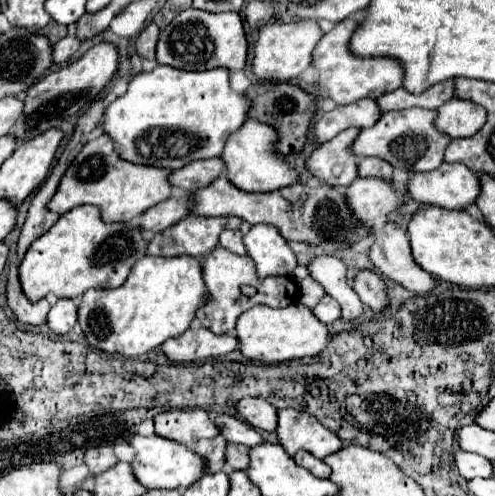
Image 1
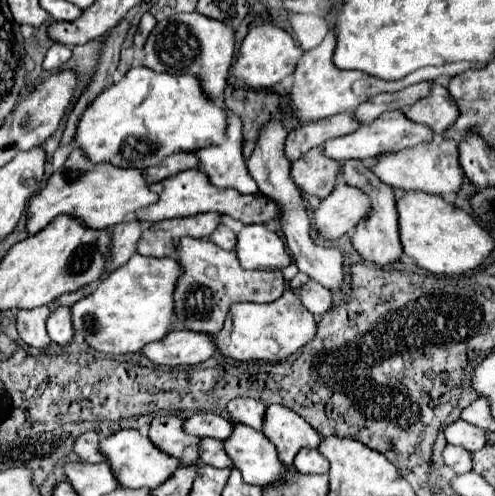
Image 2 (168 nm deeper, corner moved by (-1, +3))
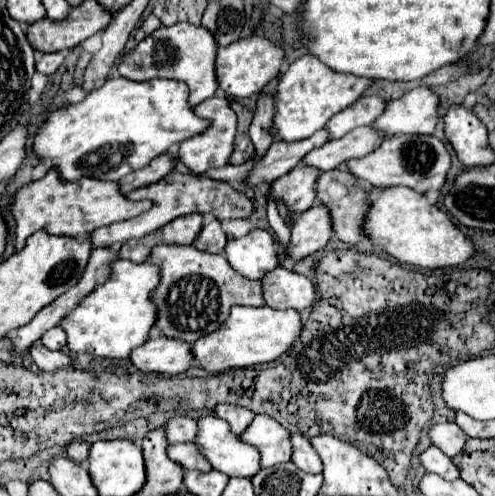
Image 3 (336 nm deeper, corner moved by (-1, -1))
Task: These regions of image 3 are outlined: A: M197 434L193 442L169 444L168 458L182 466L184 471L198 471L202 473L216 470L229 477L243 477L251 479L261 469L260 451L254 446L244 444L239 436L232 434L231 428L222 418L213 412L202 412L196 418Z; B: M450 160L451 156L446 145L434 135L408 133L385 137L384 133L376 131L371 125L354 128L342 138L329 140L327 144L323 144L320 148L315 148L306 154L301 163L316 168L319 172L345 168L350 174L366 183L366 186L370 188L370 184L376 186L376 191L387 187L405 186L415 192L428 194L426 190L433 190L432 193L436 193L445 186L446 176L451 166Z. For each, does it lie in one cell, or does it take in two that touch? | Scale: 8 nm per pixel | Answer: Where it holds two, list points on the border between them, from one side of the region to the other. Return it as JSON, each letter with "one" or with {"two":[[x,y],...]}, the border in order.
{"A":{"two":[[193,442],[197,451],[213,468]]},"B":{"two":[[385,137],[367,154],[348,159],[344,163],[344,167]]}}

